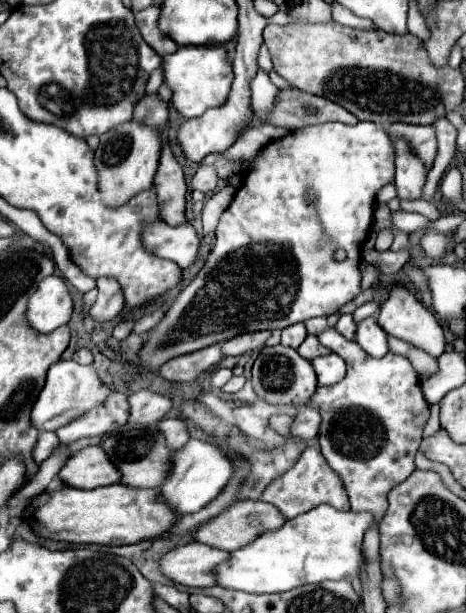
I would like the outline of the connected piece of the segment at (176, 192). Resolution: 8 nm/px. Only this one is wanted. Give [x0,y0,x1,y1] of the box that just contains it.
[155,143,187,227]

